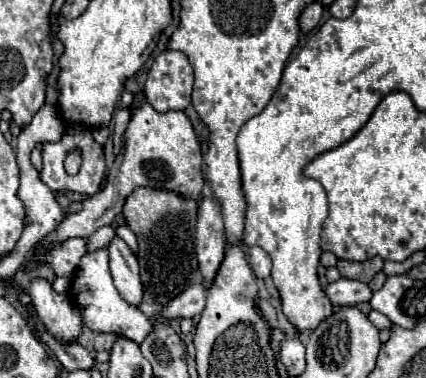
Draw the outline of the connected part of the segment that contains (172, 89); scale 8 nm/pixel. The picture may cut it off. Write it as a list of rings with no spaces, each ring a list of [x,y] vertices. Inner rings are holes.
[[[163,51],[151,65],[145,95],[159,113],[183,111],[191,103],[193,69],[181,51]]]

